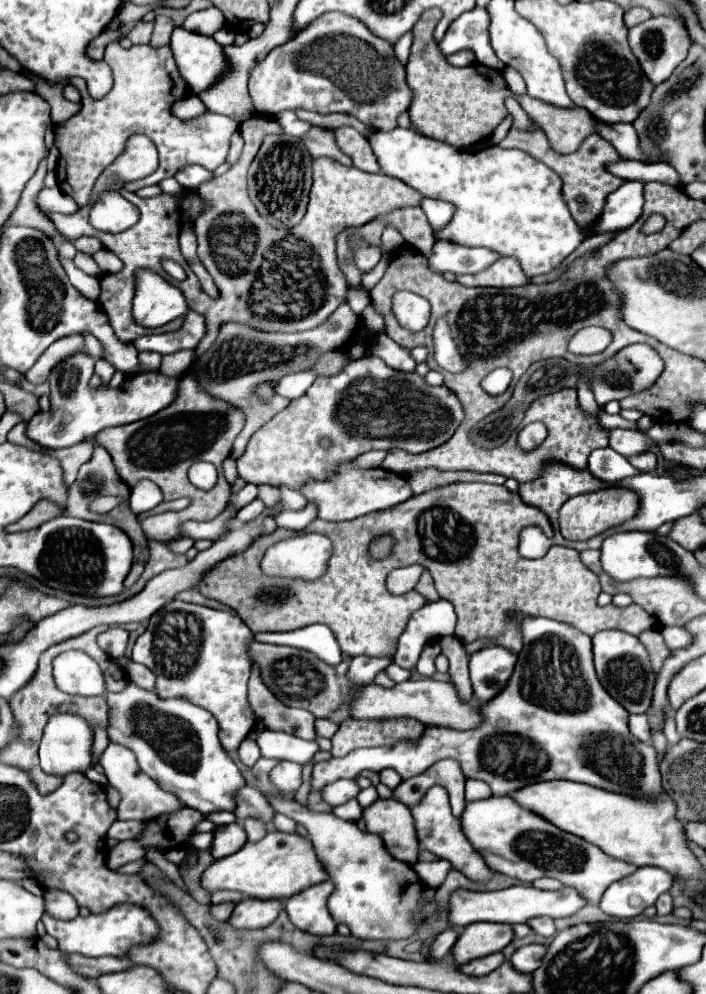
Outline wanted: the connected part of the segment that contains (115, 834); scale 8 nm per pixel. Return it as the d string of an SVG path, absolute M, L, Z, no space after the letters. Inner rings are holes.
M116 820L110 830L108 830L108 838L116 838L116 840L130 840L136 838L144 828L144 822L136 822L136 820L128 820L128 822L120 822Z

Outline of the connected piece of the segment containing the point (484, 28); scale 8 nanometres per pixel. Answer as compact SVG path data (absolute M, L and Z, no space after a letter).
M486 8L468 10L450 24L446 36L438 46L444 52L444 56L450 56L460 50L472 50L480 64L488 68L504 70L504 64L500 64L498 56L490 46L488 26L490 26L490 20L488 20Z

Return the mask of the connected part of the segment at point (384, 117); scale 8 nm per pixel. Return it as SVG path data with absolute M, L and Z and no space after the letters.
M330 12L316 18L312 24L308 24L308 28L302 28L294 38L274 48L264 60L260 60L250 72L248 92L254 107L260 113L276 115L282 110L296 108L318 114L346 112L380 132L394 130L398 126L398 116L406 112L412 102L412 90L406 84L406 70L404 64L400 64L396 58L394 46L368 32L366 24L360 20L340 12Z

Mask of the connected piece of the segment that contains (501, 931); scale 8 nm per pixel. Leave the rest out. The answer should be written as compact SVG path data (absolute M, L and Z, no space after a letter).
M476 922L462 930L452 954L458 964L466 964L474 958L488 956L492 952L502 952L514 940L514 930L508 924Z

